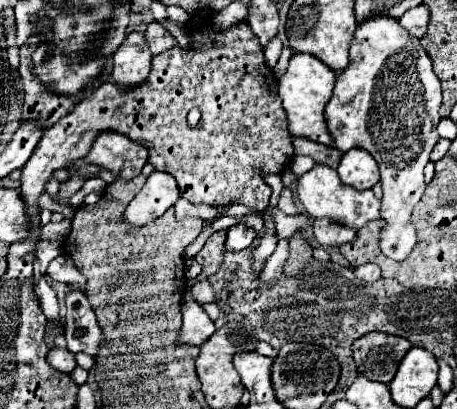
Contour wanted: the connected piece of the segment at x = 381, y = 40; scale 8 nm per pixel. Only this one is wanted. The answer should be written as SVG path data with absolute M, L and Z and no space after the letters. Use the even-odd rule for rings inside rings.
M373 17L361 23L355 31L349 49L349 65L343 73L337 75L333 97L325 105L325 121L329 135L339 151L349 151L351 147L361 147L373 155L381 171L383 199L381 199L381 217L387 221L387 227L381 233L381 251L389 259L405 259L415 245L415 227L409 221L411 209L419 203L425 181L423 167L429 161L429 153L439 141L437 123L441 107L441 83L431 69L431 59L425 49L419 45L419 39L413 39L397 19Z

